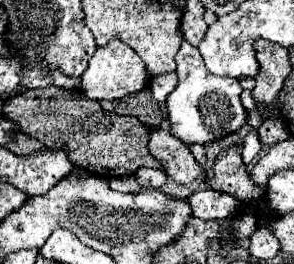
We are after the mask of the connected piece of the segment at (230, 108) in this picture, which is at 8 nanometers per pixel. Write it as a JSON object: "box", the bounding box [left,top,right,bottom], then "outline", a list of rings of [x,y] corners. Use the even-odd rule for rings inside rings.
{"box":[166,33,246,143],"outline":[[[182,33],[182,45],[176,55],[178,87],[166,101],[168,117],[172,121],[172,135],[184,143],[208,143],[220,139],[242,127],[246,121],[244,107],[240,103],[242,87],[234,77],[216,77],[206,71],[204,61],[196,47],[192,47]]]}

